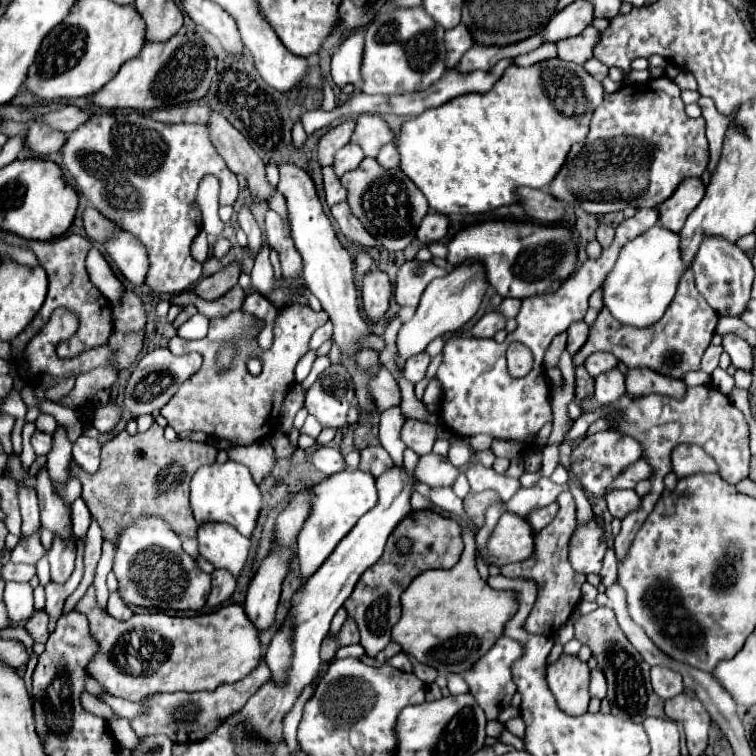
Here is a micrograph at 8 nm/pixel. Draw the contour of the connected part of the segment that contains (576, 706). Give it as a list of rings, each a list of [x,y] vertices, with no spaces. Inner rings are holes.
[[[562,653],[558,661],[548,667],[548,685],[564,713],[580,715],[588,711],[590,669],[578,655]]]

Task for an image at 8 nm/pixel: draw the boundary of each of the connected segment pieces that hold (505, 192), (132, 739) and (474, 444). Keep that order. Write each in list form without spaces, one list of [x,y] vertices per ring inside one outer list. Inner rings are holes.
[[[550,59],[550,61],[542,61],[542,63],[536,63],[532,67],[512,67],[512,69],[506,69],[504,77],[488,91],[488,93],[470,93],[470,95],[460,95],[436,109],[428,109],[424,111],[422,115],[406,121],[400,129],[400,135],[398,135],[398,151],[400,151],[400,169],[414,181],[414,185],[424,193],[424,197],[428,199],[428,205],[432,209],[436,209],[438,213],[444,213],[444,215],[452,215],[452,213],[462,213],[462,215],[474,215],[474,213],[488,213],[488,211],[494,211],[498,207],[504,207],[504,205],[512,205],[512,203],[520,203],[520,195],[518,195],[518,187],[532,187],[532,189],[544,189],[552,183],[552,179],[556,177],[556,173],[562,169],[566,157],[568,157],[568,151],[572,149],[572,145],[576,143],[582,143],[588,135],[588,129],[590,129],[590,119],[592,119],[592,113],[594,109],[602,103],[602,97],[604,97],[604,89],[602,85],[590,75],[584,71],[584,67],[580,65],[568,65],[566,61],[560,61],[560,59]]]
[[[116,719],[114,727],[112,727],[112,735],[116,737],[116,741],[126,747],[126,749],[134,749],[134,745],[138,745],[138,735],[132,731],[130,721],[128,719]]]
[[[479,434],[470,438],[470,447],[475,452],[489,449],[493,442],[493,438],[489,435]]]

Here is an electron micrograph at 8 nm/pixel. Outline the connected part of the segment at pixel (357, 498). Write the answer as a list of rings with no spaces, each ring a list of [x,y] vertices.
[[[360,469],[356,471],[340,471],[336,475],[330,475],[328,479],[322,479],[312,487],[312,501],[310,501],[310,515],[306,517],[300,533],[298,533],[298,557],[302,567],[302,579],[312,573],[312,569],[320,567],[320,561],[332,553],[332,549],[340,543],[344,533],[356,525],[356,521],[376,505],[376,485],[372,473],[364,473]]]

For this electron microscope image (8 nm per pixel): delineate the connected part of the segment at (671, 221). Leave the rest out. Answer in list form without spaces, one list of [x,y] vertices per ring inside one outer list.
[[[700,179],[682,181],[678,185],[676,193],[668,201],[664,201],[664,205],[658,207],[658,215],[660,215],[662,227],[666,227],[668,231],[674,231],[674,233],[680,233],[680,229],[684,227],[686,217],[702,201],[704,191],[706,189],[704,189]]]

